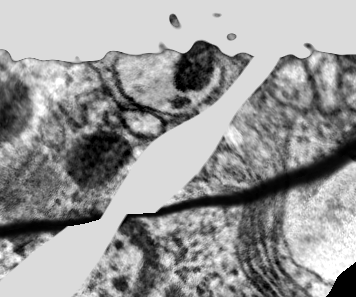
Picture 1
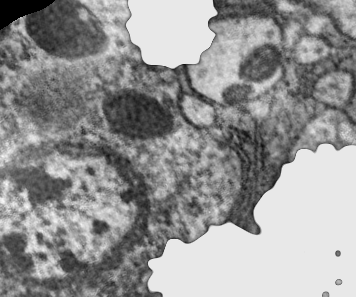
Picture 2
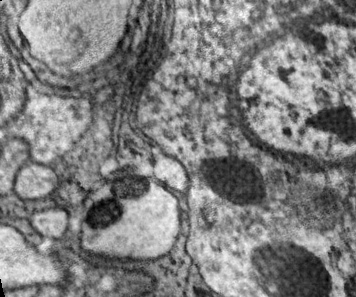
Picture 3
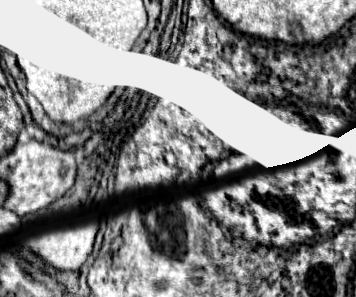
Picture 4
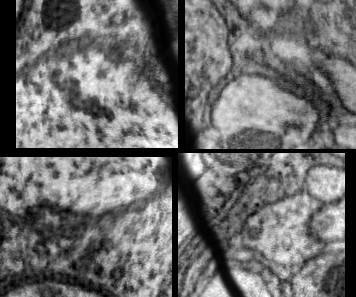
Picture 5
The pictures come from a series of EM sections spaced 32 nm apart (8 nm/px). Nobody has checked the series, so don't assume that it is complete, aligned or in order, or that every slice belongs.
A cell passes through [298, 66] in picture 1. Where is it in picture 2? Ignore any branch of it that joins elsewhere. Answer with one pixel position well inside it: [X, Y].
[335, 89]

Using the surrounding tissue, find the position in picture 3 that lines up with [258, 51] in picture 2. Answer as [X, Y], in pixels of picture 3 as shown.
[105, 226]

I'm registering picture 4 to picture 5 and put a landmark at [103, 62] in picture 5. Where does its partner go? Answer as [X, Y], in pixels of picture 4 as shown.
[272, 240]

